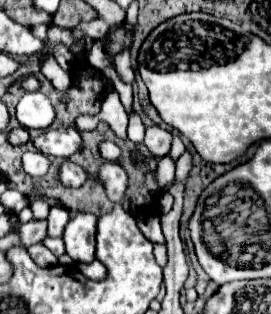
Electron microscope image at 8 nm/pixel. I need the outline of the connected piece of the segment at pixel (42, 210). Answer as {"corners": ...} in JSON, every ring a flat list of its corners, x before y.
{"corners":[[34,200,30,202,30,208,32,208,32,216,38,220,46,220,48,212,50,212,50,204,48,202,42,202,42,200]]}

